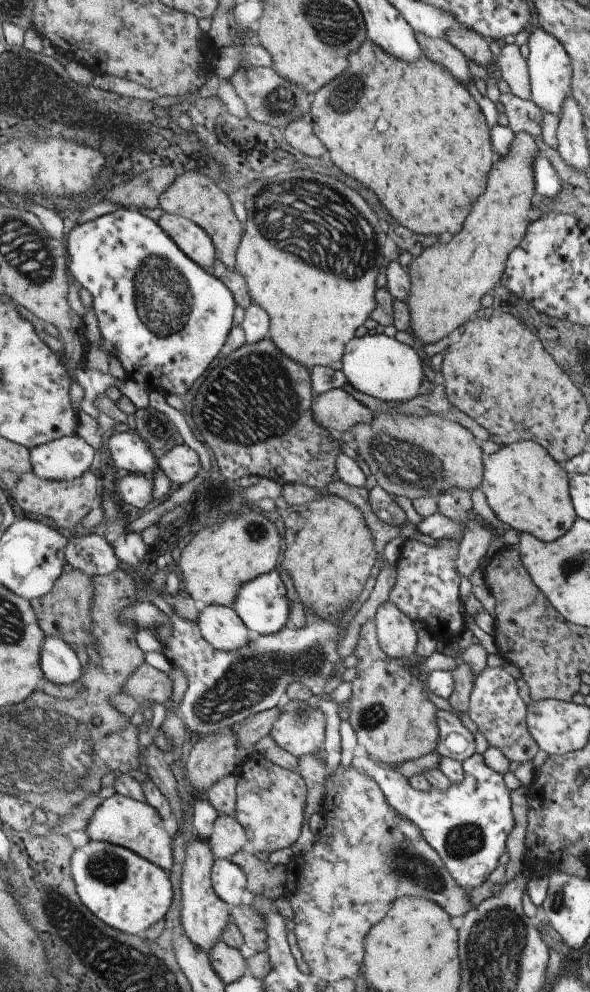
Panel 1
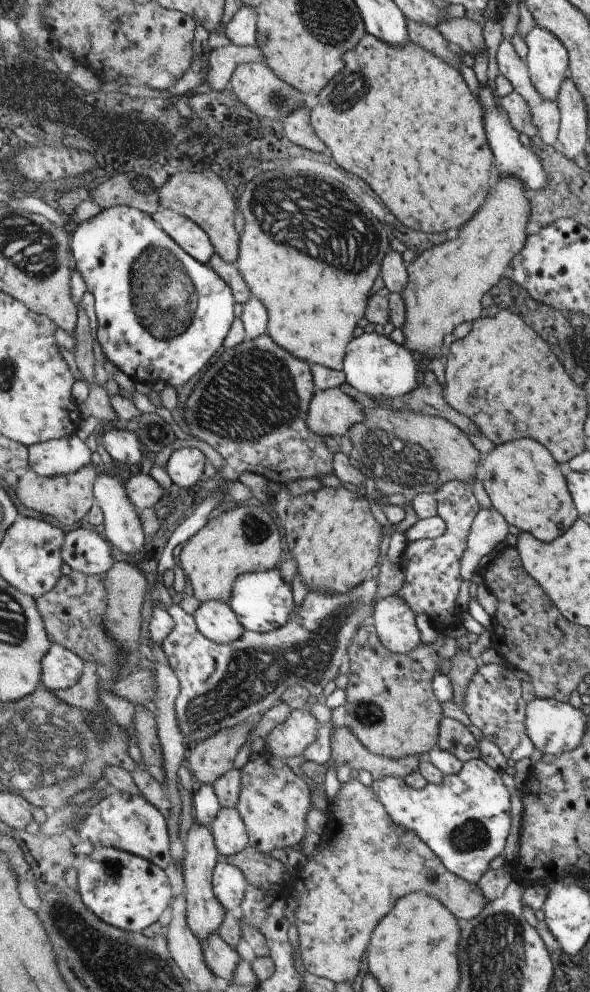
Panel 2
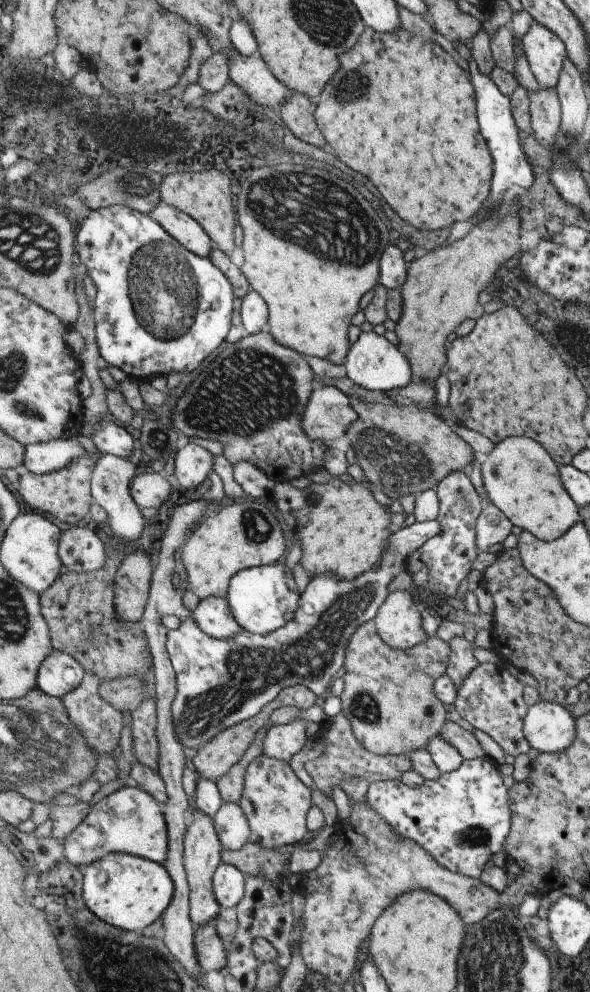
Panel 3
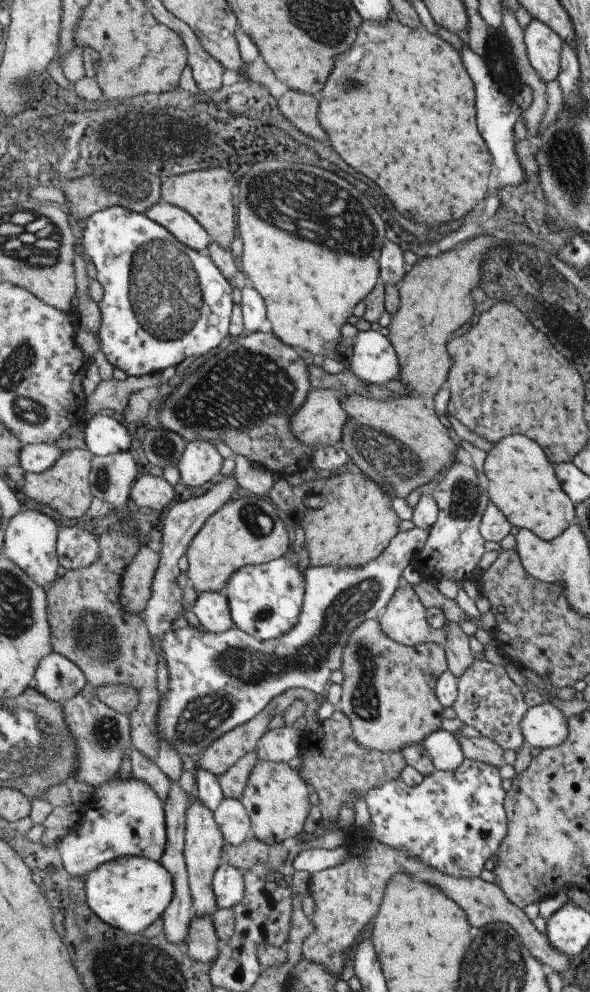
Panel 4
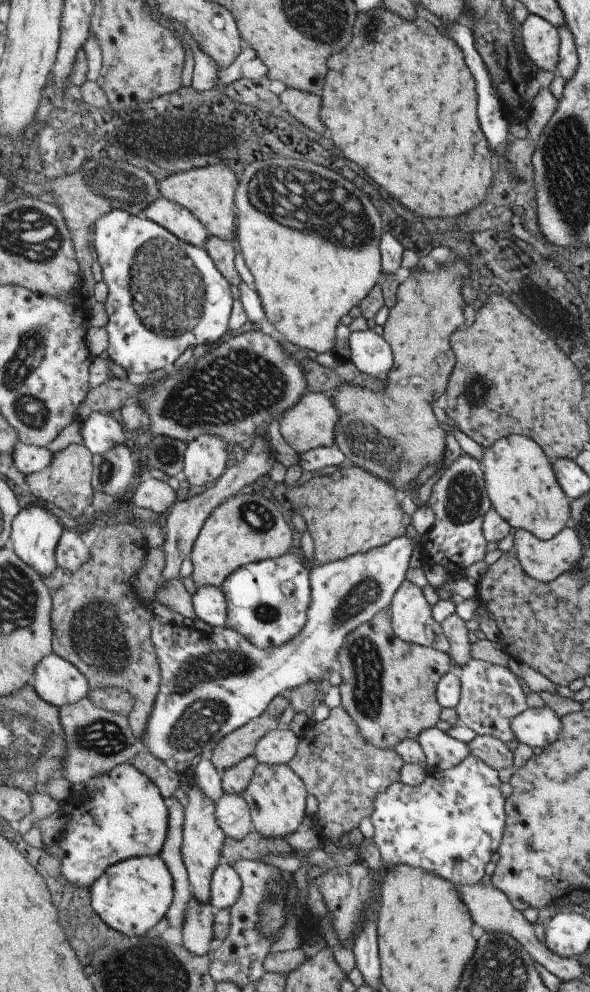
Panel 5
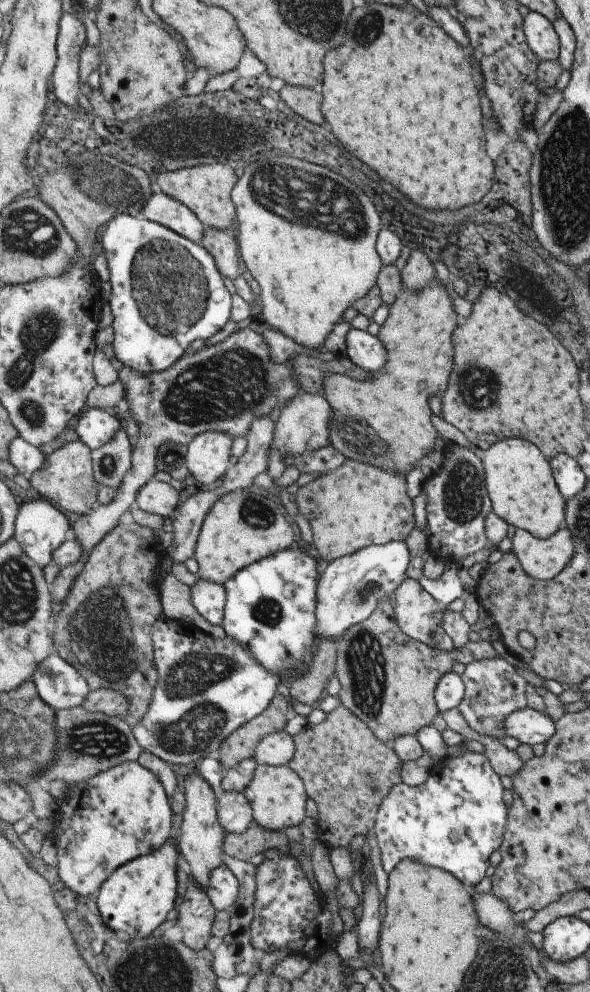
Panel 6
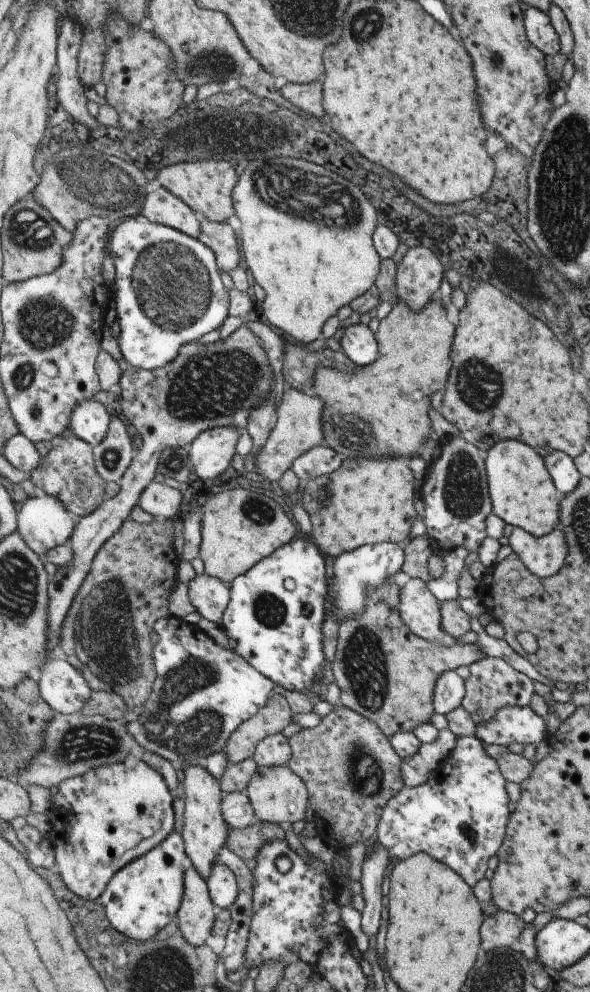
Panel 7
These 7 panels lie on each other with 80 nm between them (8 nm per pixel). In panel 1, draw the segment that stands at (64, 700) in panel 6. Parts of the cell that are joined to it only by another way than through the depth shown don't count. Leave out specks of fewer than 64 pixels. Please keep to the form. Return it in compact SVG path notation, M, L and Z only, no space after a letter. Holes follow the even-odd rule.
M46 637L42 648L42 669L45 680L60 685L77 683L84 675L77 652L59 637Z

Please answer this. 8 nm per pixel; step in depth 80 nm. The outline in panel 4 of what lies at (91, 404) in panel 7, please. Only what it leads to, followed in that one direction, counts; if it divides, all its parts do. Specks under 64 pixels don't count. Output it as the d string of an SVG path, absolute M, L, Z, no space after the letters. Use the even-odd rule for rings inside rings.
M93 414L82 427L87 448L99 456L133 450L136 446L132 427L126 427L113 416Z

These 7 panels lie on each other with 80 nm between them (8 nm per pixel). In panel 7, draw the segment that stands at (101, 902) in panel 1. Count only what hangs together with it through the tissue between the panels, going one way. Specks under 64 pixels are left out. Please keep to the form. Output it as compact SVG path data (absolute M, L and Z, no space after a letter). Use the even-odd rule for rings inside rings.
M182 831L170 834L146 855L122 868L111 879L102 894L102 904L112 925L124 935L135 940L149 941L155 938L182 907L186 896L186 868L184 861L189 858Z

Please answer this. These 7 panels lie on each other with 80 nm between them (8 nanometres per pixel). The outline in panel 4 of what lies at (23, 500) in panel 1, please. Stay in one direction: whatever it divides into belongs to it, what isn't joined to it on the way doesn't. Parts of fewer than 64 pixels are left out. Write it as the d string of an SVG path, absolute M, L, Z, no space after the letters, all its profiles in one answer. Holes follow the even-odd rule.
M87 446L83 448L68 449L61 455L55 466L45 472L25 473L20 487L28 498L47 504L67 518L81 518L87 514L93 502L93 485L90 474L94 468L94 456Z

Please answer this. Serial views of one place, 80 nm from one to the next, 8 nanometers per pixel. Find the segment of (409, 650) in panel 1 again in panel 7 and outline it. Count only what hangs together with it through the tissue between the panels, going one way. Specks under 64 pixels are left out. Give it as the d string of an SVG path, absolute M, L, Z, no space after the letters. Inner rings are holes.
M411 578L400 594L400 612L409 628L424 639L452 647L456 638L442 625L441 601L427 581Z

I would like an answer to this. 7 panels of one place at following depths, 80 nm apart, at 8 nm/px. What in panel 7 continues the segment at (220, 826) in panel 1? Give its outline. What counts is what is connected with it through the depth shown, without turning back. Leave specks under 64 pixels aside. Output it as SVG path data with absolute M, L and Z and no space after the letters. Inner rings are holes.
M246 791L225 794L222 811L231 829L244 829L257 821L256 810Z

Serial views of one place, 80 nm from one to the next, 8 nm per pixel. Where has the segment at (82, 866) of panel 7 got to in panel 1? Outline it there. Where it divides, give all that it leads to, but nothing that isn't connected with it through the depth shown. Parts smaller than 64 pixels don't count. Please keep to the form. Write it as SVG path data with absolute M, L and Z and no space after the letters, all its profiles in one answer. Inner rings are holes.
M119 792L107 797L96 808L86 827L89 841L113 843L127 847L139 856L167 871L173 868L173 839L165 828L165 819L151 804L126 797Z

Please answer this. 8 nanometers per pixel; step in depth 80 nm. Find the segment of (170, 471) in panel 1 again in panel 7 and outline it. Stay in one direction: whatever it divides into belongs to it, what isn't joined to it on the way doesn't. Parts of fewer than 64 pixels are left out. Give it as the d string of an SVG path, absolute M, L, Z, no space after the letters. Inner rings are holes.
M215 427L198 436L190 446L194 472L201 479L217 478L231 466L231 458L237 454L237 442L241 438L239 427Z

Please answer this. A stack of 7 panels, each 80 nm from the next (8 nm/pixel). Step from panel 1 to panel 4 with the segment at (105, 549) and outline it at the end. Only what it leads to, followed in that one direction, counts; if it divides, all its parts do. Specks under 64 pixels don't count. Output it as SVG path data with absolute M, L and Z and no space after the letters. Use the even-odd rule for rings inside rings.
M64 527L58 536L60 565L67 571L82 569L94 563L100 555L97 536L77 527Z

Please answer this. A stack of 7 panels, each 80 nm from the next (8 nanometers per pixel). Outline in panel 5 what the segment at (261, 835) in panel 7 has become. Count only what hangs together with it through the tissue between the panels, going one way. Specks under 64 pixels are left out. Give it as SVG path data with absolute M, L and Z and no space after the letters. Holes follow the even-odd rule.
M254 831L245 840L227 838L222 851L224 861L235 866L241 860L259 861L262 856L272 855L287 857L295 854L293 848L287 844L287 840L281 837L261 836Z

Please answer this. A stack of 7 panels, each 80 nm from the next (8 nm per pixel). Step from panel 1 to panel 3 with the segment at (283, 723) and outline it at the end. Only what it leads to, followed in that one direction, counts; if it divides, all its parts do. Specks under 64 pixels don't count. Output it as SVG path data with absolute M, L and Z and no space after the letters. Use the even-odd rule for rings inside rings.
M299 718L286 725L275 725L263 739L262 754L289 763L297 752L303 750L314 731L312 724Z

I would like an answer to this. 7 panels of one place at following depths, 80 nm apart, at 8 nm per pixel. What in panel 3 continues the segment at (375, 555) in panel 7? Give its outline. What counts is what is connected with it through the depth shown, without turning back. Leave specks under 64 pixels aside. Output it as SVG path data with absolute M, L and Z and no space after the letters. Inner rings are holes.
M413 520L391 536L378 569L368 570L351 580L338 577L337 573L332 572L311 578L302 593L300 607L293 622L274 633L260 635L243 629L231 638L216 639L203 632L193 616L181 618L179 628L168 631L167 646L178 680L177 694L172 704L173 724L184 748L198 751L224 730L257 716L287 686L302 684L317 696L325 697L335 674L345 666L346 648L355 631L366 622L374 620L391 594L387 586L401 574L401 570L407 570L410 556L431 537L437 536L441 529L440 522Z

